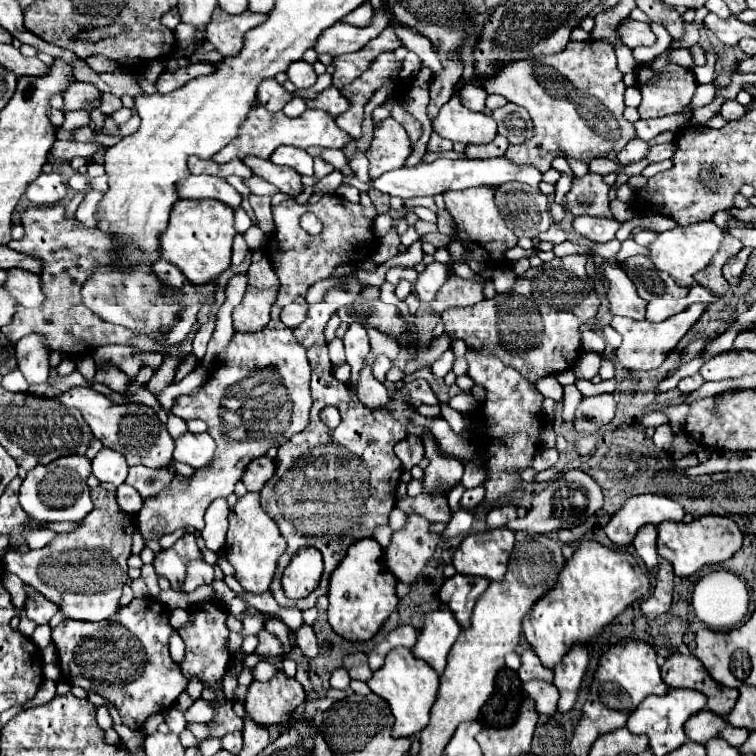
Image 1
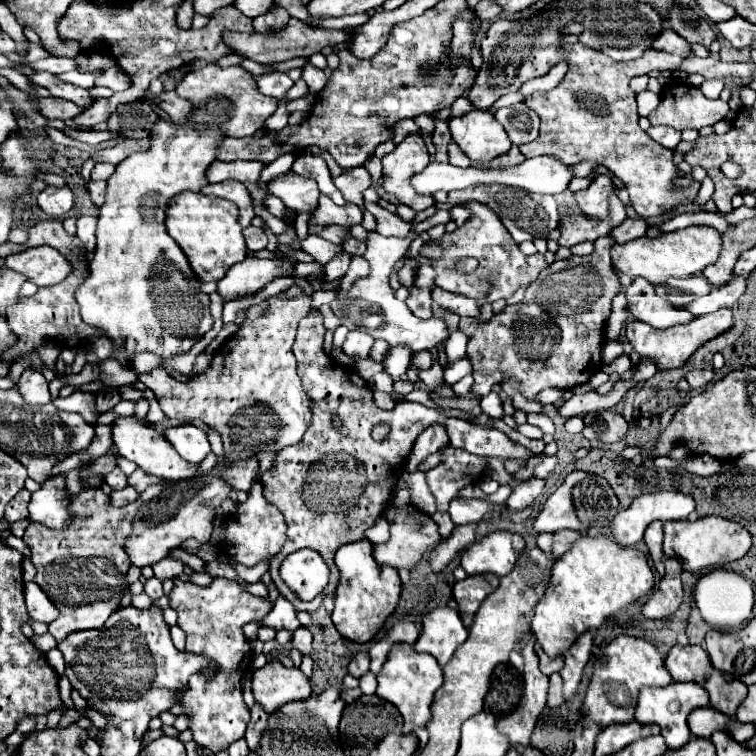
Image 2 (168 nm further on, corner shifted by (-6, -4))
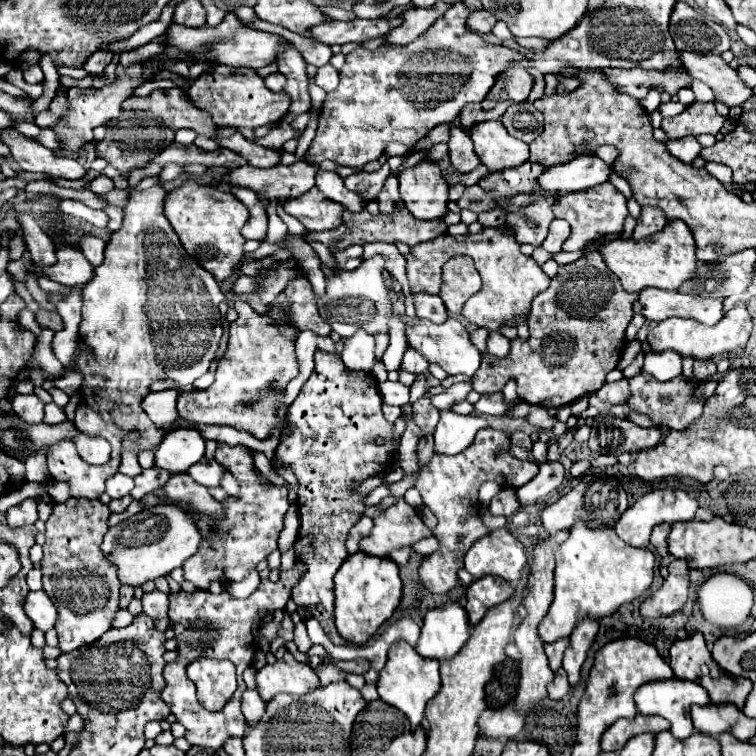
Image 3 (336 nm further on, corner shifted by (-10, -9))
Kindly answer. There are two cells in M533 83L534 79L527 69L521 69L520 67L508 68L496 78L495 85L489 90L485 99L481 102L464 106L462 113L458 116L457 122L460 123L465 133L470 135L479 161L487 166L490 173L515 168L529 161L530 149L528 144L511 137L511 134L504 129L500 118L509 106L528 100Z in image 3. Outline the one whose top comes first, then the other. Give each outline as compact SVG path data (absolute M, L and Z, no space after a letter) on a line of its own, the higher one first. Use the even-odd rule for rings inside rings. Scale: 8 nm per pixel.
M512 67L504 70L503 74L496 78L495 85L489 90L485 99L462 108L457 122L465 133L470 135L471 127L475 124L500 120L509 106L528 100L533 83L534 79L527 69Z
M490 120L471 127L470 138L479 161L490 173L521 166L529 161L528 144L511 137L500 120Z

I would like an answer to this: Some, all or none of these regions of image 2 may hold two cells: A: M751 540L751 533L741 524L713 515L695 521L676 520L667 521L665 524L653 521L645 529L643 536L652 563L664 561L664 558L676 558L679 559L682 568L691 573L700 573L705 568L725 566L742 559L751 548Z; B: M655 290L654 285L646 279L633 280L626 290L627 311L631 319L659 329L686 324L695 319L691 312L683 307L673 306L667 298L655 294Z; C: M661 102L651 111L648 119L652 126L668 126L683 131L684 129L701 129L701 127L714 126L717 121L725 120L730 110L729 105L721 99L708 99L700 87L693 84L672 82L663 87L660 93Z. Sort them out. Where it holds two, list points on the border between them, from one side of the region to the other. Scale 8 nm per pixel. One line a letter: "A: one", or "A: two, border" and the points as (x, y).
A: two, border (664, 524), (662, 526), (663, 540), (661, 549), (666, 557)
B: one
C: one

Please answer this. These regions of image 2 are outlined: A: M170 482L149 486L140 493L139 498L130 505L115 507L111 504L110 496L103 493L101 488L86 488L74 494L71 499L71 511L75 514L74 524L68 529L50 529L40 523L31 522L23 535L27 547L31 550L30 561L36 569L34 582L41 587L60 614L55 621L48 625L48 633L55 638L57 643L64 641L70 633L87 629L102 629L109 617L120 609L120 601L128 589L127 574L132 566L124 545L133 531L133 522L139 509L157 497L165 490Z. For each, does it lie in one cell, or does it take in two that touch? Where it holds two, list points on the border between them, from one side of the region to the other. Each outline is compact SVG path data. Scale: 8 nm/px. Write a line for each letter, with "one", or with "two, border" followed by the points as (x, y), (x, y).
A: one

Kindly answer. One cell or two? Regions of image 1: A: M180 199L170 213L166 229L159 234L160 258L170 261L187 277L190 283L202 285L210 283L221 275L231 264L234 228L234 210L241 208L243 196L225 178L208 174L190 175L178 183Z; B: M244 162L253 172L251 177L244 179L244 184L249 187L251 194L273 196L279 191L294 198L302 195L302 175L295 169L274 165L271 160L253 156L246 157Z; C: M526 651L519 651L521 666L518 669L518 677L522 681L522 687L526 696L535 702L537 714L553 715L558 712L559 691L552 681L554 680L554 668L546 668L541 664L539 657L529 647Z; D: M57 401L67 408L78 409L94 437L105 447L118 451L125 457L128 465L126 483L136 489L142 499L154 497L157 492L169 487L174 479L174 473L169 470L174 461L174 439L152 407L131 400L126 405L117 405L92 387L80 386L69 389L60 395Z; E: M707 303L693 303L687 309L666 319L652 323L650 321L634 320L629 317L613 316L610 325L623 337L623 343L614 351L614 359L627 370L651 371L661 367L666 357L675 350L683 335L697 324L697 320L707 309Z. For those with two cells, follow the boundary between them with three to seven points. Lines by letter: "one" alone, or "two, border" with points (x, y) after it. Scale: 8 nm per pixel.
A: two, border (180, 198), (217, 198), (233, 210)
B: two, border (253, 174), (267, 180), (278, 190)
C: two, border (522, 682), (536, 678), (547, 680), (551, 683)
D: two, border (128, 466), (141, 464), (153, 468), (168, 468)
E: one

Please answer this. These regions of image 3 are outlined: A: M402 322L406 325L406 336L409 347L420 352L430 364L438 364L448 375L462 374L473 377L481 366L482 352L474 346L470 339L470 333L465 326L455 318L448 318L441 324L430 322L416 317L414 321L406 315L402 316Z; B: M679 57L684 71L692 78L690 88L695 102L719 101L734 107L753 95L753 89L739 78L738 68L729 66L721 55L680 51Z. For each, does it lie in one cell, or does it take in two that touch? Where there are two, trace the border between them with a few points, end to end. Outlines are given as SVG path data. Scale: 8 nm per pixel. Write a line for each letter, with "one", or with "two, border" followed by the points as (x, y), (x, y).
A: one
B: two, border (692, 79), (700, 79), (712, 91), (716, 100)

